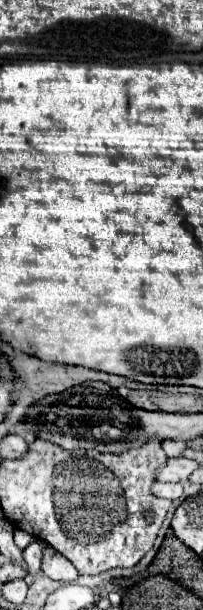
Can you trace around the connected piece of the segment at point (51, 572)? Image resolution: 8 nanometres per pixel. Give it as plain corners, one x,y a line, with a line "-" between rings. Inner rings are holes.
44,544
43,546
43,559
42,571
48,578
58,580
58,582
72,582
78,578
76,568
72,566
72,562
68,558
64,558
60,552
56,552
52,546

